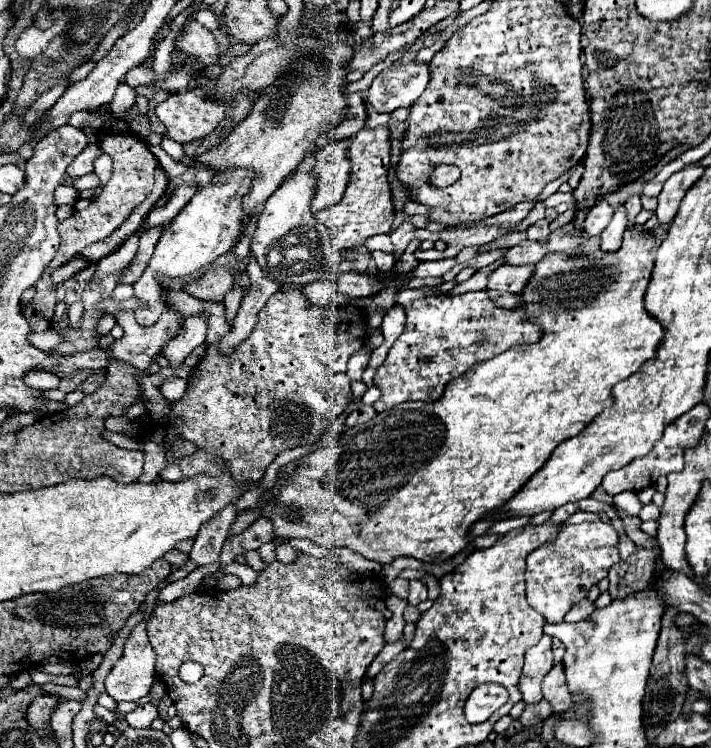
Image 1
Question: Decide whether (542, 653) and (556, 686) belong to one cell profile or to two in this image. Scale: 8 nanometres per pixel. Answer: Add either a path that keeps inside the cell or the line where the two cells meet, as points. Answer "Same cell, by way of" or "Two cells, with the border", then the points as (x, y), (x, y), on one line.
Two cells, with the border (543, 698), (543, 693), (541, 690), (542, 681), (544, 680), (544, 677), (549, 673), (549, 670), (552, 670), (552, 667), (554, 666)

